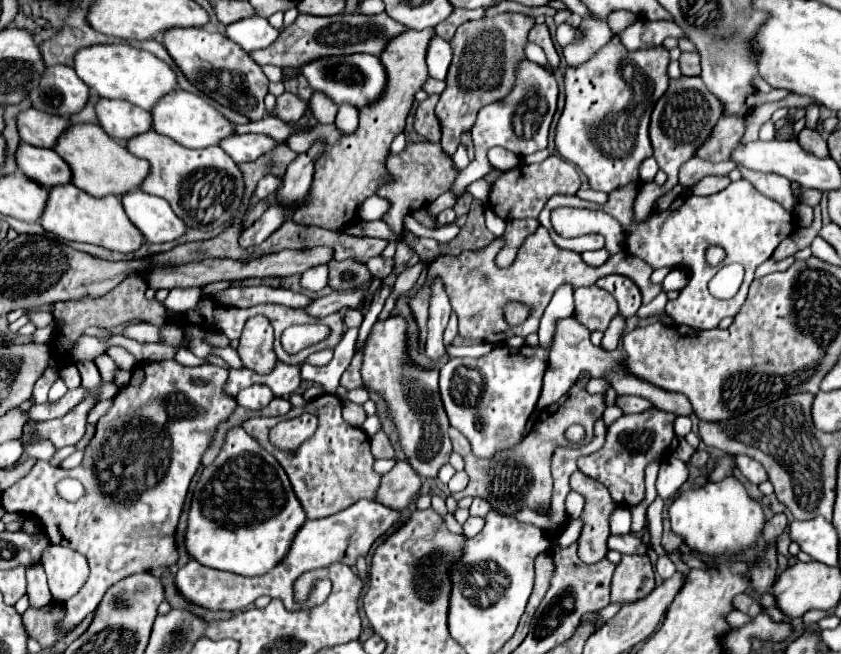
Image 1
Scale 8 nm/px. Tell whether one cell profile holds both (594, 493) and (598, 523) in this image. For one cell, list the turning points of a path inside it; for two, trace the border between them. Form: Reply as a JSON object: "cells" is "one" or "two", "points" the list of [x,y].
{"cells":"one","points":[[594,508]]}

